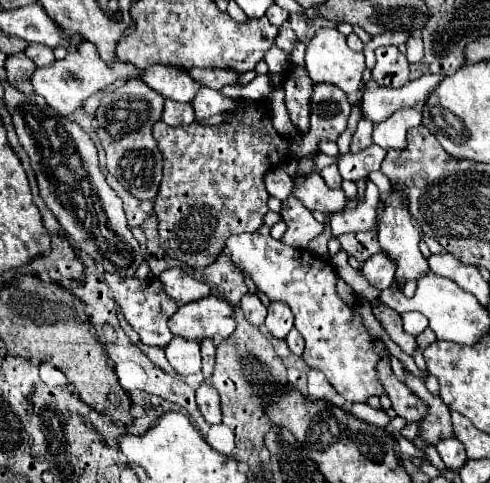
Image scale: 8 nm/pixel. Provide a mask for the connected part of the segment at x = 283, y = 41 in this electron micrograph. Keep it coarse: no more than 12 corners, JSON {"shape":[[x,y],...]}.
{"shape":[[290,27],[276,37],[276,47],[292,53],[298,37]]}

